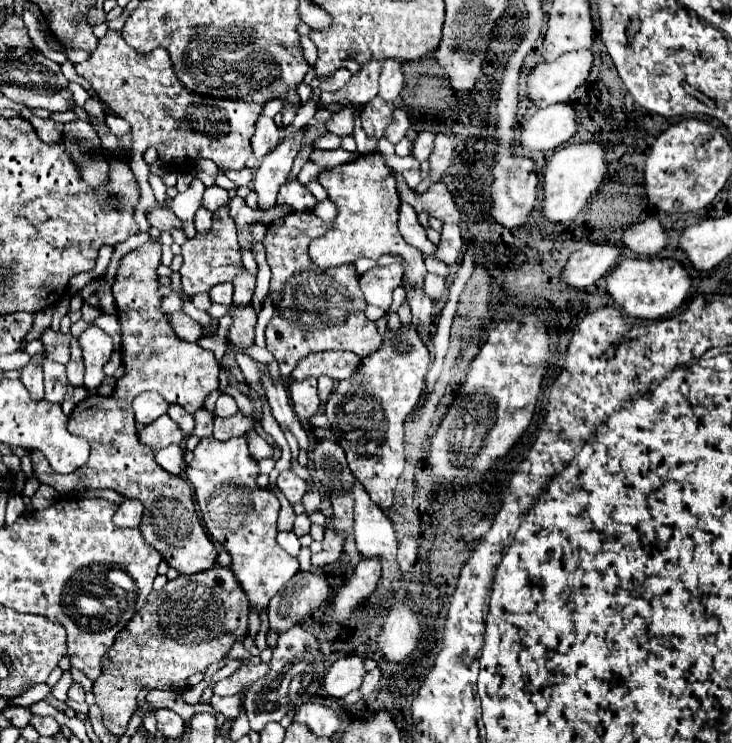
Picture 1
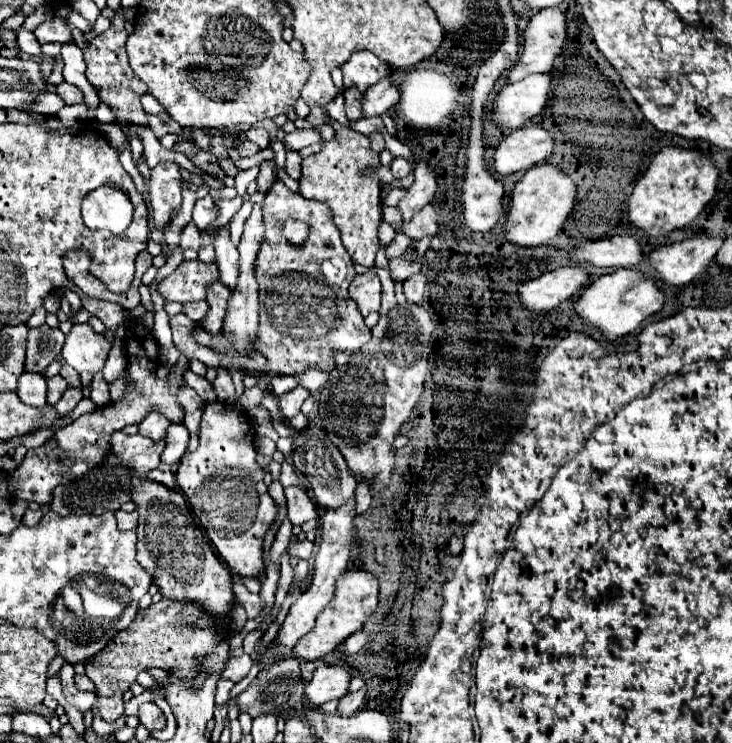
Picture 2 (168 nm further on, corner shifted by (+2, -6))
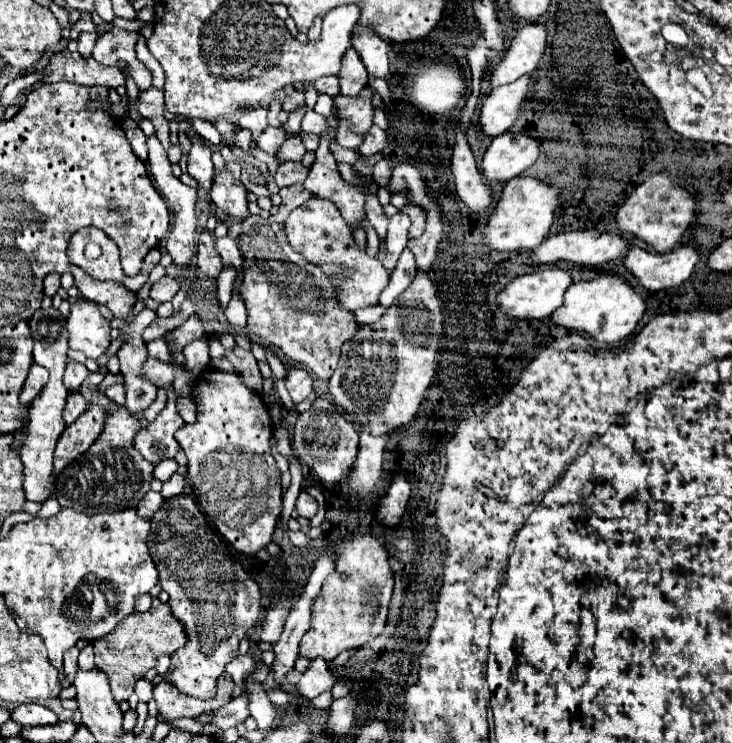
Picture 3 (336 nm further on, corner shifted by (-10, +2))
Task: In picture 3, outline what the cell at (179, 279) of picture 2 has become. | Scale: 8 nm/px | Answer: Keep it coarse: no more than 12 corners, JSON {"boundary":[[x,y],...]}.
{"boundary":[[164,276],[152,284],[150,298],[168,302],[180,290],[180,278]]}

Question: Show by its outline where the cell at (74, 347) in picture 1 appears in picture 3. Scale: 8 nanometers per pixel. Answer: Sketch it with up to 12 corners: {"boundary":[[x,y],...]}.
{"boundary":[[70,392],[64,422],[72,424],[88,402],[80,392]]}

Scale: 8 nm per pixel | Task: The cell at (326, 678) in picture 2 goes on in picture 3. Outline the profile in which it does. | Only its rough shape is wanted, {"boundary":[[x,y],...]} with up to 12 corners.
{"boundary":[[314,658],[298,682],[306,698],[332,690],[340,678],[324,658]]}

